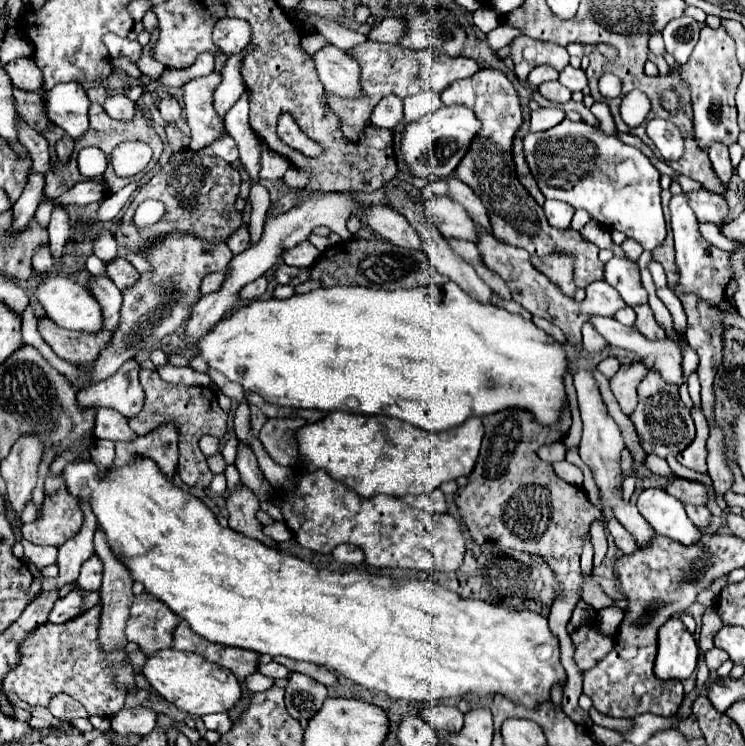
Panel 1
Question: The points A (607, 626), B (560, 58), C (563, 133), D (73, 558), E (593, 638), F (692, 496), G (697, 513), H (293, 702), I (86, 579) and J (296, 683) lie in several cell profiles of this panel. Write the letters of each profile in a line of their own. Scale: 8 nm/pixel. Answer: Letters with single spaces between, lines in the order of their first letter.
A
B
C
D
E
F
G
H J
I

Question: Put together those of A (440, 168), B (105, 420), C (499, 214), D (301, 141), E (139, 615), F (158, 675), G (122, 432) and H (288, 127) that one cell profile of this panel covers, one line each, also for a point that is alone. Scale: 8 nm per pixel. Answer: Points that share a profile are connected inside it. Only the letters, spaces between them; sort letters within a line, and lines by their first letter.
A
B G
C
D H
E
F

